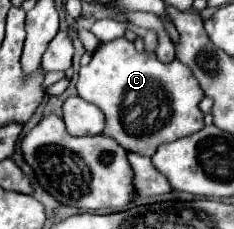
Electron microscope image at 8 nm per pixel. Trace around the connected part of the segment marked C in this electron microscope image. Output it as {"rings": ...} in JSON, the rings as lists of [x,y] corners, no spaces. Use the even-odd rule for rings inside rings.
{"rings":[[[126,37],[100,43],[88,67],[80,69],[78,95],[98,105],[106,115],[106,135],[114,137],[126,151],[150,157],[162,143],[188,137],[204,127],[198,103],[204,91],[190,69],[176,63],[160,63],[150,51],[136,51]]]}

